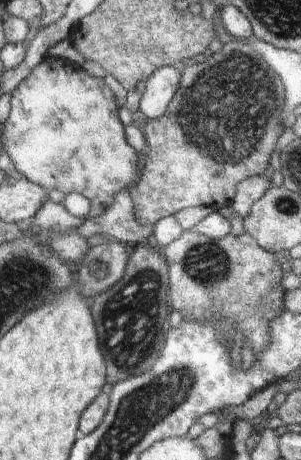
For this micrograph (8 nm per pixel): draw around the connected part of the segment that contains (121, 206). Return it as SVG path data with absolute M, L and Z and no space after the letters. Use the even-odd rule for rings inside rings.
M121 190L100 216L85 220L74 230L75 234L84 238L102 234L121 242L136 245L149 241L154 226L141 226L135 220L133 210L133 201L128 190Z

